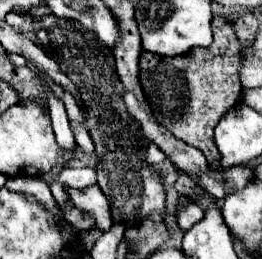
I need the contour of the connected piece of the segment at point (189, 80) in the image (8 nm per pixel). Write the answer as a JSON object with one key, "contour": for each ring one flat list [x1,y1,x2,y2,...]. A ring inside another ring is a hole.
{"contour":[[213,16,213,42,207,48,191,48,187,54,163,58,159,54,141,54,141,86,155,118,175,138,201,150,209,164,219,162,219,150,213,142,213,128,241,102,243,86,239,80,241,48,237,36,223,16]]}

